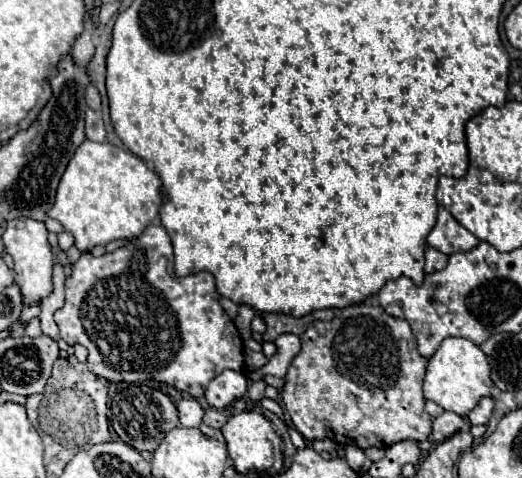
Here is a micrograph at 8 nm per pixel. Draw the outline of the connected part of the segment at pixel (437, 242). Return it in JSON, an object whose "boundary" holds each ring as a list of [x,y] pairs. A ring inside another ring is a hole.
{"boundary":[[[439,205],[437,223],[427,235],[427,243],[433,249],[451,255],[451,253],[475,249],[479,245],[479,239],[473,233],[469,233],[463,225],[459,225],[443,205]]]}

